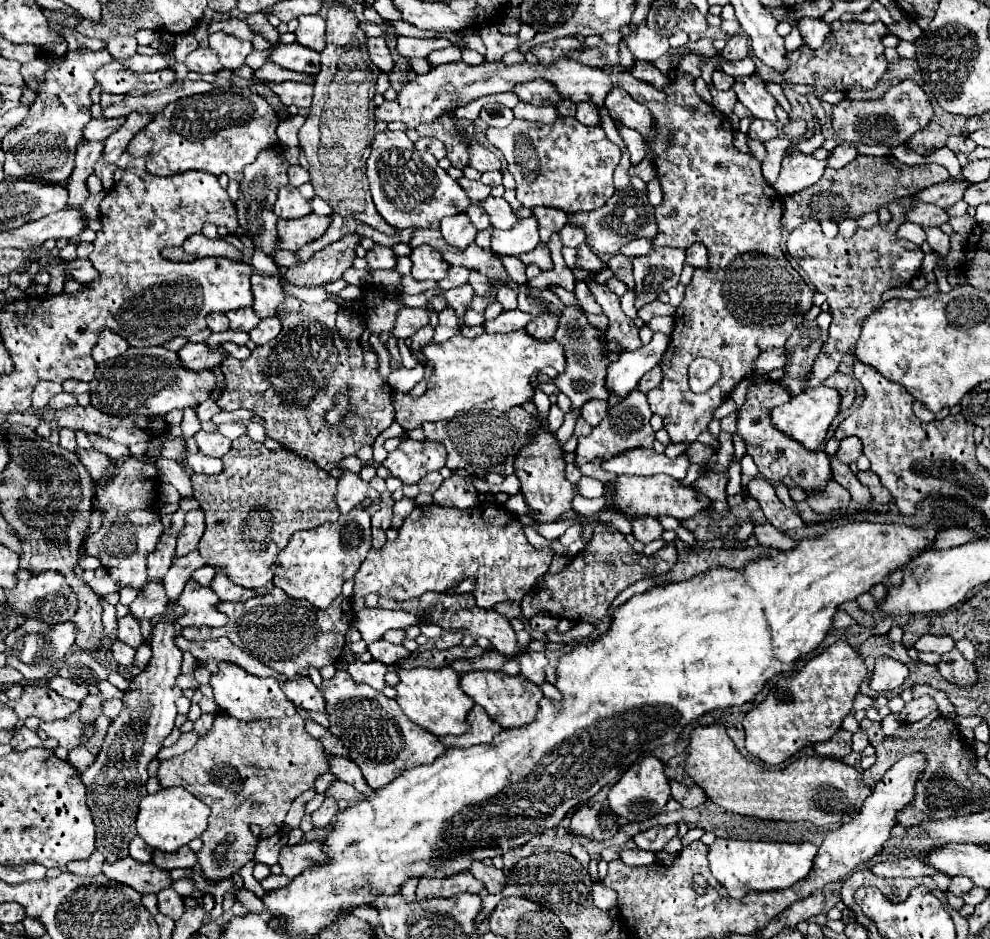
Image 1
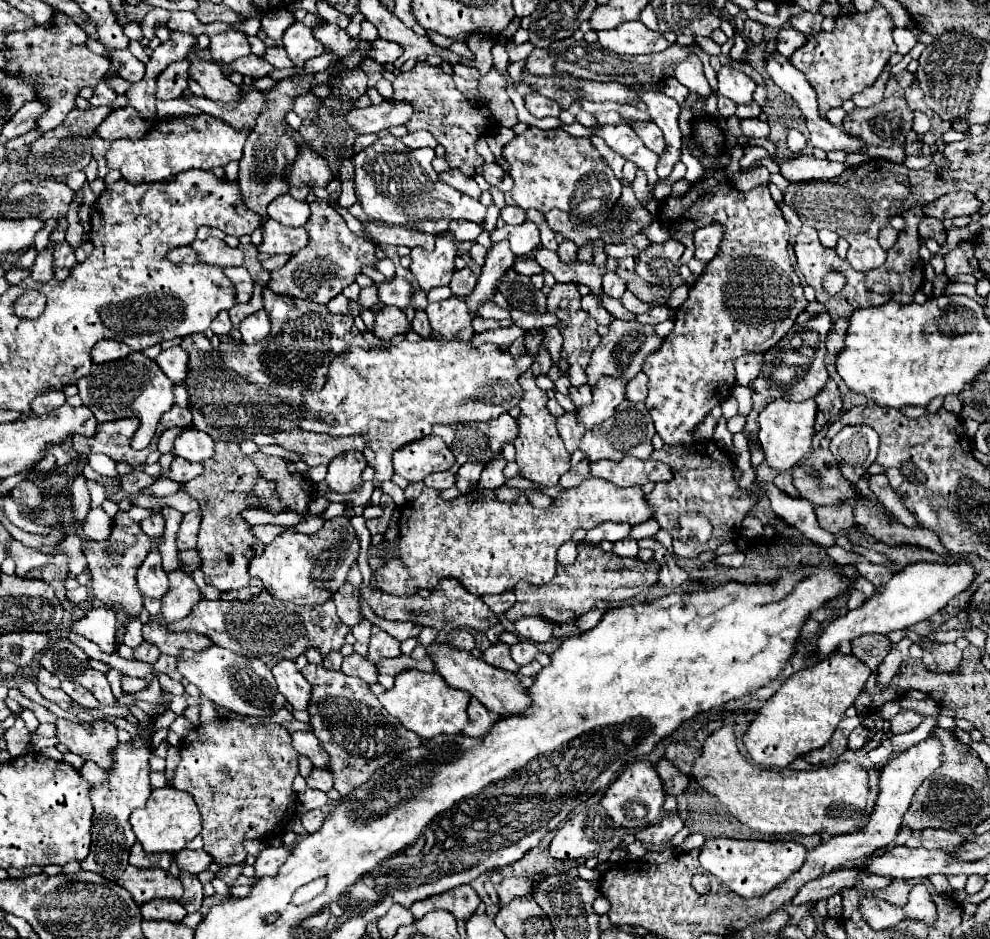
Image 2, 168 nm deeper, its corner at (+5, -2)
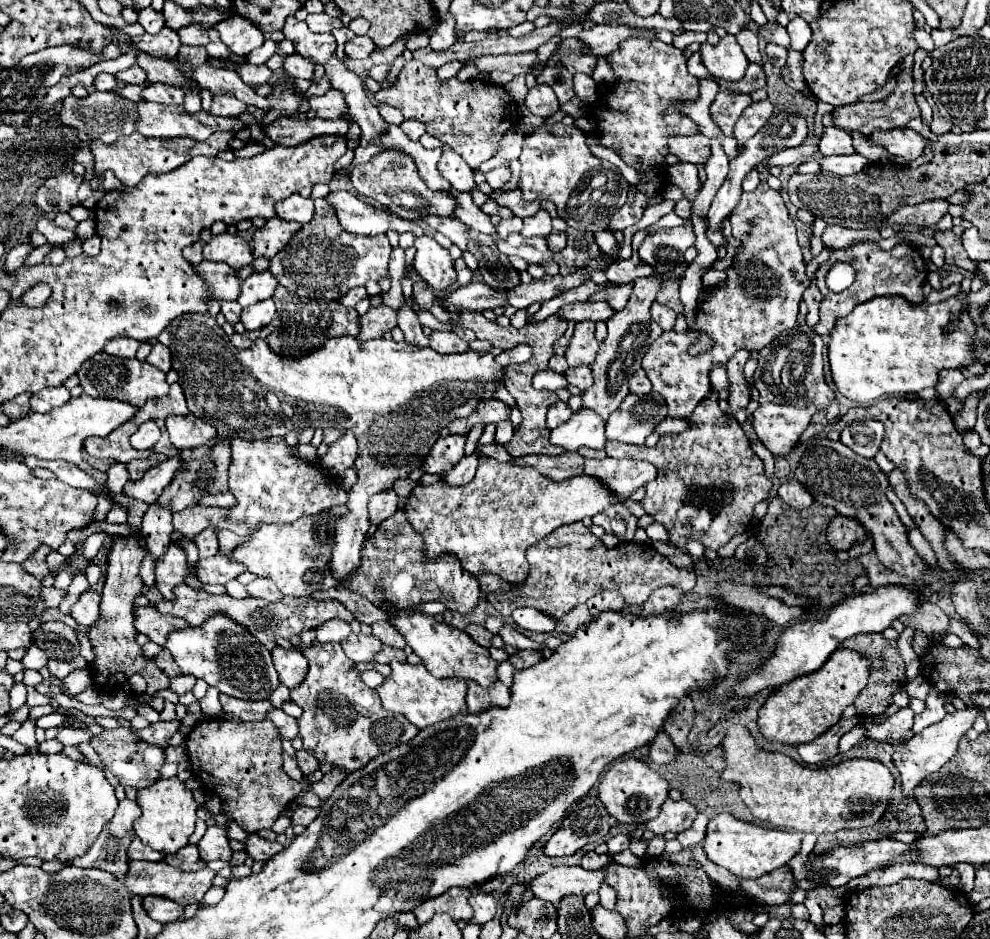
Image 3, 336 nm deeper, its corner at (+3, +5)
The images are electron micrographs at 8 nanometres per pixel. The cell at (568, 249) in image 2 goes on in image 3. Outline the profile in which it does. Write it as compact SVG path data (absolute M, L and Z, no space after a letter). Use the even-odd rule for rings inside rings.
M553 230L553 234L547 236L547 244L549 244L549 248L551 248L553 252L563 250L563 248L565 248L565 242L567 242L567 234L565 234L565 232Z

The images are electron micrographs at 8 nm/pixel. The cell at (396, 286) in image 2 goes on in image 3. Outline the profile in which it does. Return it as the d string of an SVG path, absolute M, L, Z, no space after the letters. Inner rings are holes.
M405 300L403 306L397 310L399 316L399 328L405 334L405 340L413 346L429 346L429 338L421 332L421 324L419 324L419 316L415 312L415 302L413 300Z

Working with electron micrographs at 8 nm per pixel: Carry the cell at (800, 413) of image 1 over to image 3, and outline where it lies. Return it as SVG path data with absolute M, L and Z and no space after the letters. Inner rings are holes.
M761 404L753 412L753 428L761 444L775 456L787 456L799 442L799 436L809 426L815 414L815 404L785 406L785 404Z

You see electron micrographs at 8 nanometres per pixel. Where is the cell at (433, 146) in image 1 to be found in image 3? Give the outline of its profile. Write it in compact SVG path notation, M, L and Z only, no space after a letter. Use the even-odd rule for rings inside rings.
M405 120L405 122L401 124L401 130L403 130L411 140L415 140L415 142L425 134L425 126L423 126L423 122L419 122L419 120Z

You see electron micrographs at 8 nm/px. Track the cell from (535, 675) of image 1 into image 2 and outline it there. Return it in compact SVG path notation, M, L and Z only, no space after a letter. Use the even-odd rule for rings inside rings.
M519 641L519 643L511 645L509 653L511 653L511 657L513 657L513 661L517 665L527 665L527 663L531 663L537 657L539 649L531 641Z

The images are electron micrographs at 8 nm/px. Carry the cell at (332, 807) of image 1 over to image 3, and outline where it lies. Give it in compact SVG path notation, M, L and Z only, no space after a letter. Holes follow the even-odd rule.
M297 806L297 808L293 810L291 820L293 820L293 824L303 824L303 826L309 826L309 824L311 824L311 822L317 818L317 814L319 814L319 808Z

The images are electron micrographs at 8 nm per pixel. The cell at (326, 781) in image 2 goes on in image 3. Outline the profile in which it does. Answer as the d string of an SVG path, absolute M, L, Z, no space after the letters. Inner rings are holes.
M305 750L297 752L297 762L299 762L299 768L301 768L301 772L305 776L309 776L309 774L313 774L313 772L319 770L319 762L311 754L307 754Z

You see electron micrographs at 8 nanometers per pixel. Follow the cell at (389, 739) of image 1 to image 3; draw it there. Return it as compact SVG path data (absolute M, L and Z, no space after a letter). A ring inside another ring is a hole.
M325 642L309 646L303 650L303 656L309 662L309 672L301 686L291 690L291 700L303 708L303 716L299 718L303 750L319 762L351 774L395 744L409 742L419 732L403 714L391 714L381 706L377 692L353 670L353 662L343 654L341 644Z

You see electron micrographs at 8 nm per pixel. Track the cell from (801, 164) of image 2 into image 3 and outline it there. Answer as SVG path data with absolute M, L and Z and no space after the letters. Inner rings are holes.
M851 154L851 156L823 156L819 160L821 168L827 172L833 172L837 176L847 176L847 174L857 174L859 170L863 170L869 160L861 154Z

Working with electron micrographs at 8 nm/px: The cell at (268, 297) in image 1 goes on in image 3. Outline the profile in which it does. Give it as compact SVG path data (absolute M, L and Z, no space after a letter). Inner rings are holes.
M203 260L199 266L195 266L207 282L211 282L211 294L215 294L215 300L237 300L241 294L241 278L239 272L223 262L207 262Z

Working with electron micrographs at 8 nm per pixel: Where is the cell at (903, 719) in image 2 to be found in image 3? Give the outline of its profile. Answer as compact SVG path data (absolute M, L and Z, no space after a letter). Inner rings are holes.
M901 708L893 716L887 718L885 724L875 728L875 738L879 742L899 742L907 740L913 730L913 712L909 708Z

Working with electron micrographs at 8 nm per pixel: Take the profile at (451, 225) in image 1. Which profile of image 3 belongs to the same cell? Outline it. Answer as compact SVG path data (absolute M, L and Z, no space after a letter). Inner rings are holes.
M415 238L415 262L413 268L435 292L445 292L455 284L455 268L449 250L437 244L433 238ZM417 256L421 262L417 262Z

